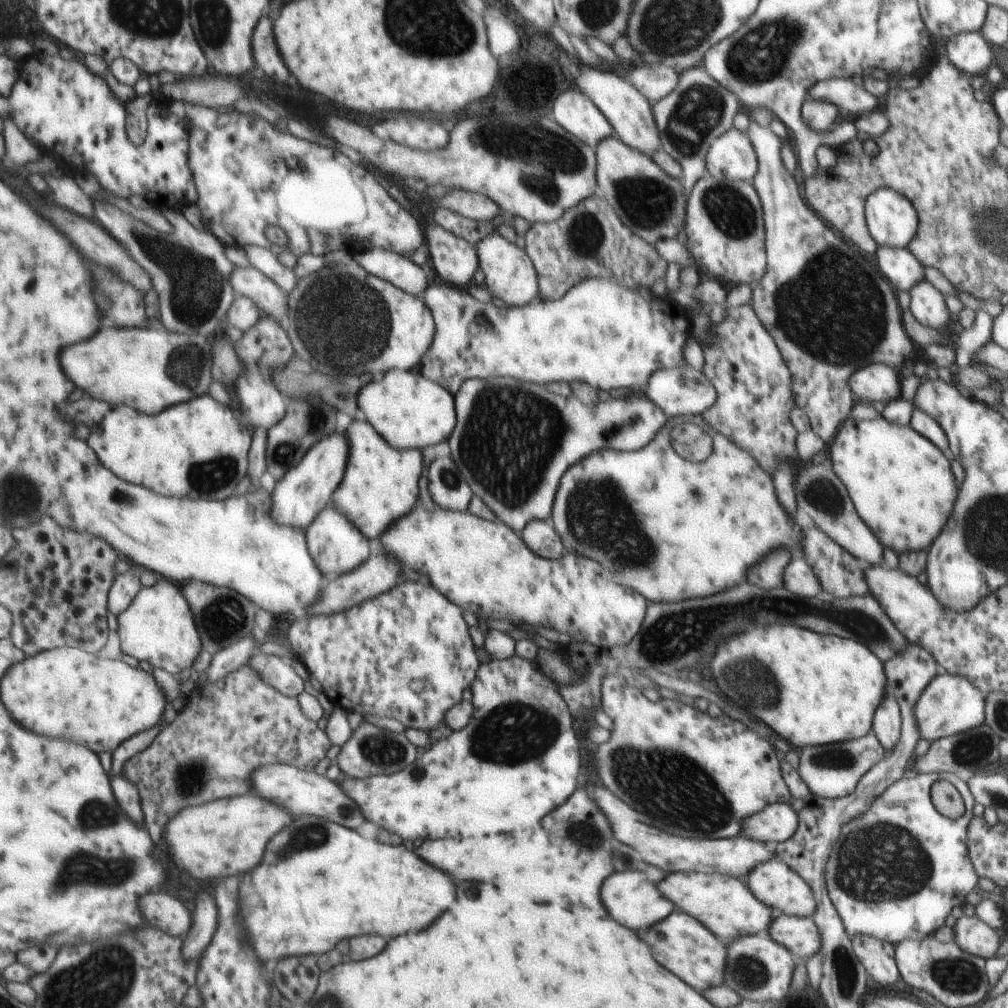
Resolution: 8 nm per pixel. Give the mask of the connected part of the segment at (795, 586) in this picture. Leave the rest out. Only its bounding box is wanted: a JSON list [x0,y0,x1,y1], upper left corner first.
[784,556,820,596]

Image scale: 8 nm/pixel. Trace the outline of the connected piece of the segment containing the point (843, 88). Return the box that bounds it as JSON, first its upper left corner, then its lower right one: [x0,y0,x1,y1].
[807,78,882,117]

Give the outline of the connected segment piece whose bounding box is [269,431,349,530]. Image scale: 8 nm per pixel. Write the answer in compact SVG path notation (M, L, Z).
M334 432L317 443L291 469L275 482L270 495L270 516L279 525L306 530L317 514L331 502L334 489L340 484L347 463L349 443L343 433Z

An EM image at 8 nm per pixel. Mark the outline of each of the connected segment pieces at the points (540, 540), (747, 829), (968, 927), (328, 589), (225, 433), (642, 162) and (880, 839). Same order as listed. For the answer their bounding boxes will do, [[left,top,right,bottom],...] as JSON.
[[522,522,562,558],[739,803,797,842],[953,916,1003,959],[304,541,398,617],[88,395,253,501],[594,136,688,245],[825,773,979,945]]

